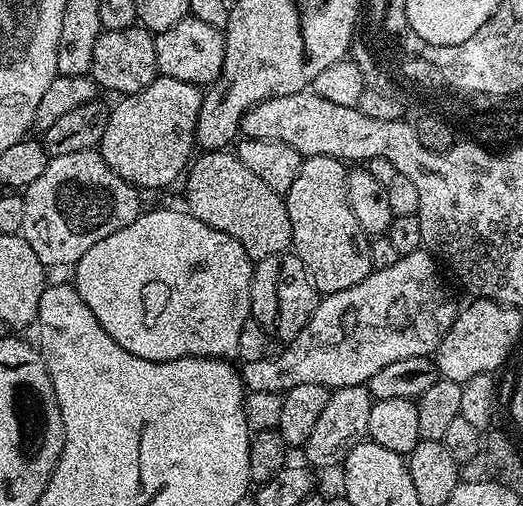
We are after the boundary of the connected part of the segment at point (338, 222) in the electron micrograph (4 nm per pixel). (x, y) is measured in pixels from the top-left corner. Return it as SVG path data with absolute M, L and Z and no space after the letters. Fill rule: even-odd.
M332 156L303 157L302 167L292 180L292 188L284 195L288 220L292 224L292 250L306 266L319 295L350 290L372 271L371 239L360 228L352 204L348 204L346 175L348 166L343 159Z

